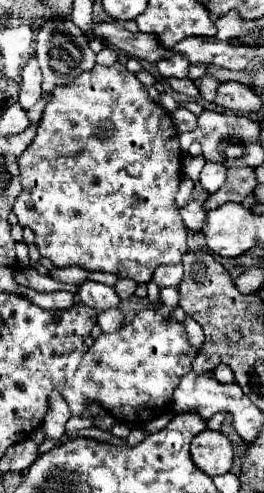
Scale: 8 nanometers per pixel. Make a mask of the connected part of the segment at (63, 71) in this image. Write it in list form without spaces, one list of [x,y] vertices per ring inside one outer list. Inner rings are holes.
[[[54,17],[54,19],[46,19],[42,23],[42,27],[38,29],[38,37],[36,37],[36,59],[40,63],[44,81],[42,81],[42,89],[48,93],[52,91],[56,85],[66,85],[70,81],[74,81],[74,77],[78,77],[80,73],[88,71],[94,67],[94,51],[88,47],[88,39],[82,33],[82,29],[78,25],[74,25],[72,19],[62,19],[62,17]]]

